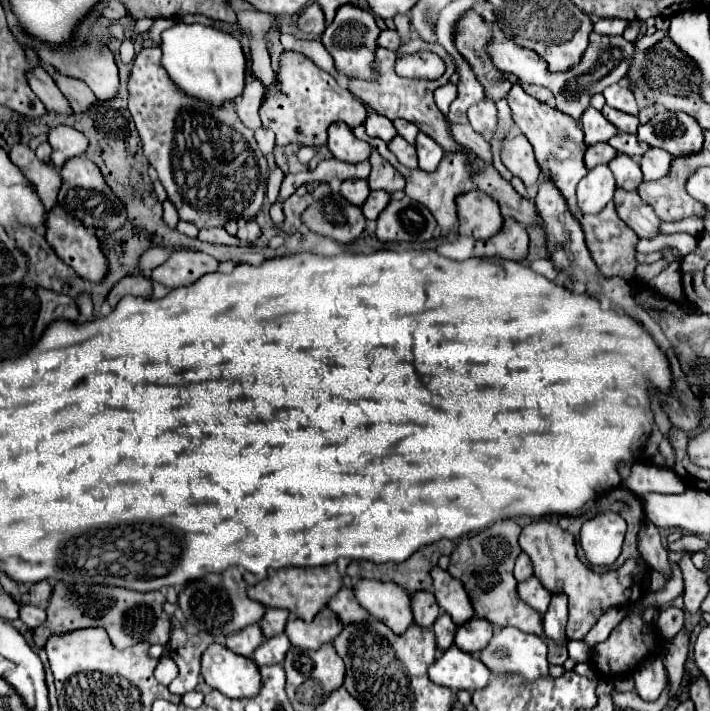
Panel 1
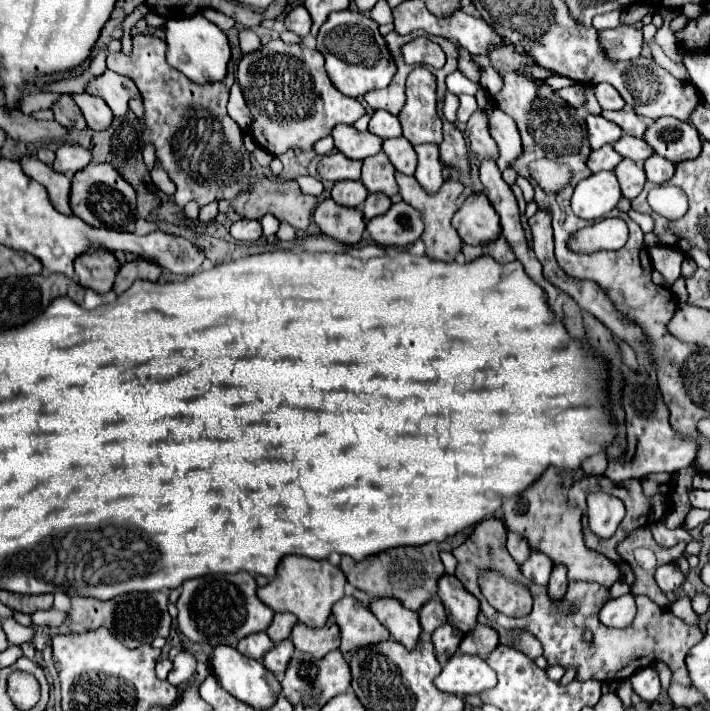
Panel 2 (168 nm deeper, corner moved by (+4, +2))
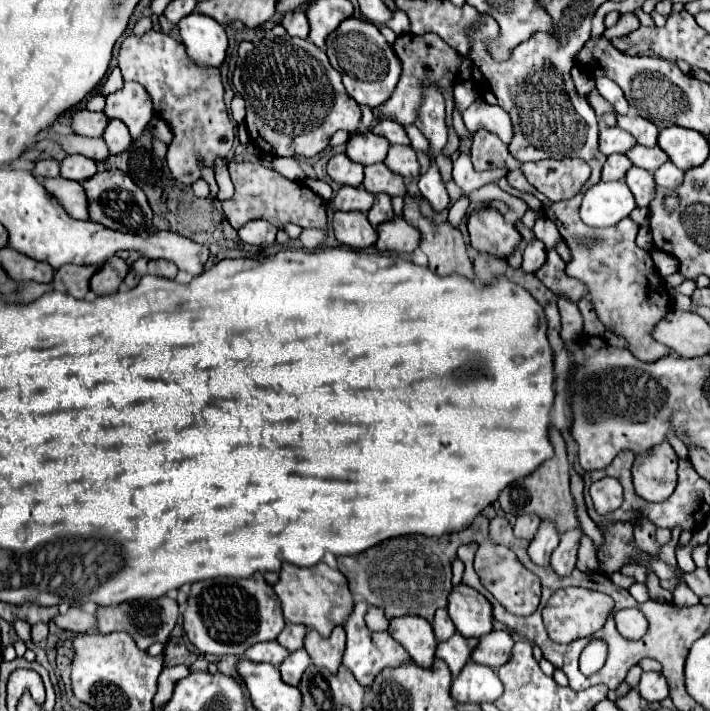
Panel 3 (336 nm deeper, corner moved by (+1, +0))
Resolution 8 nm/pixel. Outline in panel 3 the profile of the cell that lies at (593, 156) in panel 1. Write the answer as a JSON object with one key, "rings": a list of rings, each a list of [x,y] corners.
{"rings":[[[613,154],[613,156],[607,158],[607,162],[603,166],[601,180],[623,180],[631,166],[633,164],[625,154]]]}

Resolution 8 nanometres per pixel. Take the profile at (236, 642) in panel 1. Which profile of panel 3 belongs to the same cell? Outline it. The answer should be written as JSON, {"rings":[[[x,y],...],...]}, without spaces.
{"rings":[[[275,640],[255,644],[245,652],[247,660],[251,660],[251,662],[269,662],[273,666],[279,666],[287,656],[289,656],[289,652],[283,646],[279,646]]]}

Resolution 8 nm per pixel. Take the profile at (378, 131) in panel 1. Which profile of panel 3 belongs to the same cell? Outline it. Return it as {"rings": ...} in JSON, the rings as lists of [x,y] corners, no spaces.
{"rings":[[[393,120],[377,122],[377,124],[373,126],[373,132],[375,132],[377,136],[383,136],[383,138],[387,138],[391,144],[409,146],[409,138],[407,138],[407,134],[405,134],[403,126],[401,126],[401,124],[397,124],[397,122],[393,122]]]}

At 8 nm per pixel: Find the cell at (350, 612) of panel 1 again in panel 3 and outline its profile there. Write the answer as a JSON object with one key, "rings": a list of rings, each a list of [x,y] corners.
{"rings":[[[357,602],[351,616],[343,624],[345,632],[347,632],[347,648],[343,654],[343,666],[353,672],[353,676],[357,678],[357,682],[361,686],[371,686],[375,676],[387,666],[393,668],[393,666],[403,666],[403,664],[411,662],[411,656],[407,654],[407,650],[395,638],[391,638],[389,632],[373,632],[367,628],[367,624],[365,624],[367,608],[369,608],[367,602]]]}

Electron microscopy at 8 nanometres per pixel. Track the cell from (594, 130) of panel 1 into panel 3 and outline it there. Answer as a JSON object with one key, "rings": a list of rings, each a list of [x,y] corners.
{"rings":[[[603,126],[599,132],[599,150],[605,156],[627,154],[627,150],[631,150],[635,144],[637,144],[635,138],[631,134],[627,134],[625,130],[621,130],[619,126],[613,126],[613,128]]]}

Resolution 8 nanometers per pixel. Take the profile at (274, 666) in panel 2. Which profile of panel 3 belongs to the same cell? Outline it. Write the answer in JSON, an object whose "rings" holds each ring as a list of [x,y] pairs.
{"rings":[[[305,650],[291,652],[289,658],[285,658],[283,664],[279,666],[283,682],[287,682],[291,686],[299,686],[299,680],[301,680],[301,676],[309,664],[311,664],[311,660],[309,660],[309,654]]]}

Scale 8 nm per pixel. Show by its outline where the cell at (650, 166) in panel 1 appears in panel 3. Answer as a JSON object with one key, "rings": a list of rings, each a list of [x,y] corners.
{"rings":[[[665,162],[657,172],[655,172],[655,182],[657,186],[663,186],[663,188],[677,188],[681,182],[683,182],[683,170],[679,170],[673,162]]]}

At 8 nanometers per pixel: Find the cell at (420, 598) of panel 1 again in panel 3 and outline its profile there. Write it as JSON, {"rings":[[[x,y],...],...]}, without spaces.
{"rings":[[[439,608],[439,610],[435,612],[435,618],[433,618],[433,632],[435,632],[435,636],[437,636],[439,642],[449,640],[449,638],[457,632],[457,628],[453,626],[453,622],[451,622],[451,618],[449,618],[449,614],[447,614],[445,608]]]}

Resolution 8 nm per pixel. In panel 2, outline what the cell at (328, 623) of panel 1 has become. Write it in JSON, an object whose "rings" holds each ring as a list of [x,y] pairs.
{"rings":[[[332,618],[322,628],[308,628],[306,624],[298,622],[292,628],[290,640],[294,642],[296,650],[322,658],[340,646],[340,628]]]}

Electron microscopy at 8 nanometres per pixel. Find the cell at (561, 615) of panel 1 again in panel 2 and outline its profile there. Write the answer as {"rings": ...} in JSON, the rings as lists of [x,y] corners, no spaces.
{"rings":[[[554,566],[550,582],[548,582],[548,596],[550,596],[550,600],[560,602],[564,598],[564,594],[566,594],[566,588],[568,588],[568,580],[566,580],[564,568]]]}

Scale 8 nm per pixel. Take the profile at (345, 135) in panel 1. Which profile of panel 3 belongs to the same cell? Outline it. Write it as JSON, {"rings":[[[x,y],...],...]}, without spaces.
{"rings":[[[373,132],[365,134],[353,134],[347,142],[347,156],[353,162],[359,162],[363,166],[383,162],[389,150],[389,142],[385,138],[379,138]]]}

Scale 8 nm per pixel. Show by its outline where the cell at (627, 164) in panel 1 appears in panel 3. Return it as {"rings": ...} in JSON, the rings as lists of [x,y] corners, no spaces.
{"rings":[[[633,166],[627,176],[625,176],[625,182],[629,186],[629,190],[633,192],[635,196],[635,202],[639,208],[647,208],[649,202],[655,198],[655,180],[653,176],[647,172],[647,170],[639,170],[637,166]]]}

